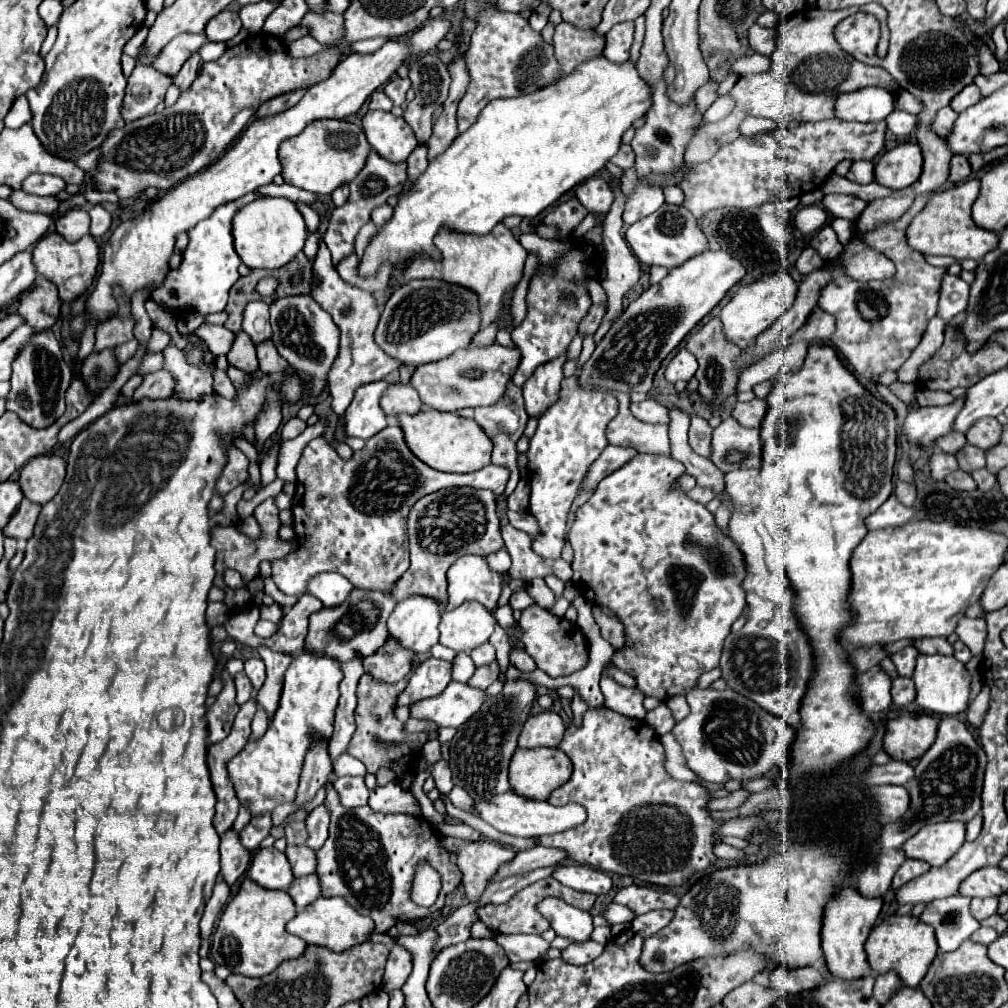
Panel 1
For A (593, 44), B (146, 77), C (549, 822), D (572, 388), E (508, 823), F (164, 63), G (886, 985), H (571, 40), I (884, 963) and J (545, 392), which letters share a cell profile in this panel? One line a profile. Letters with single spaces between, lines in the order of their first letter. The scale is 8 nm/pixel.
A H
B
C E
D
F
G
I
J

